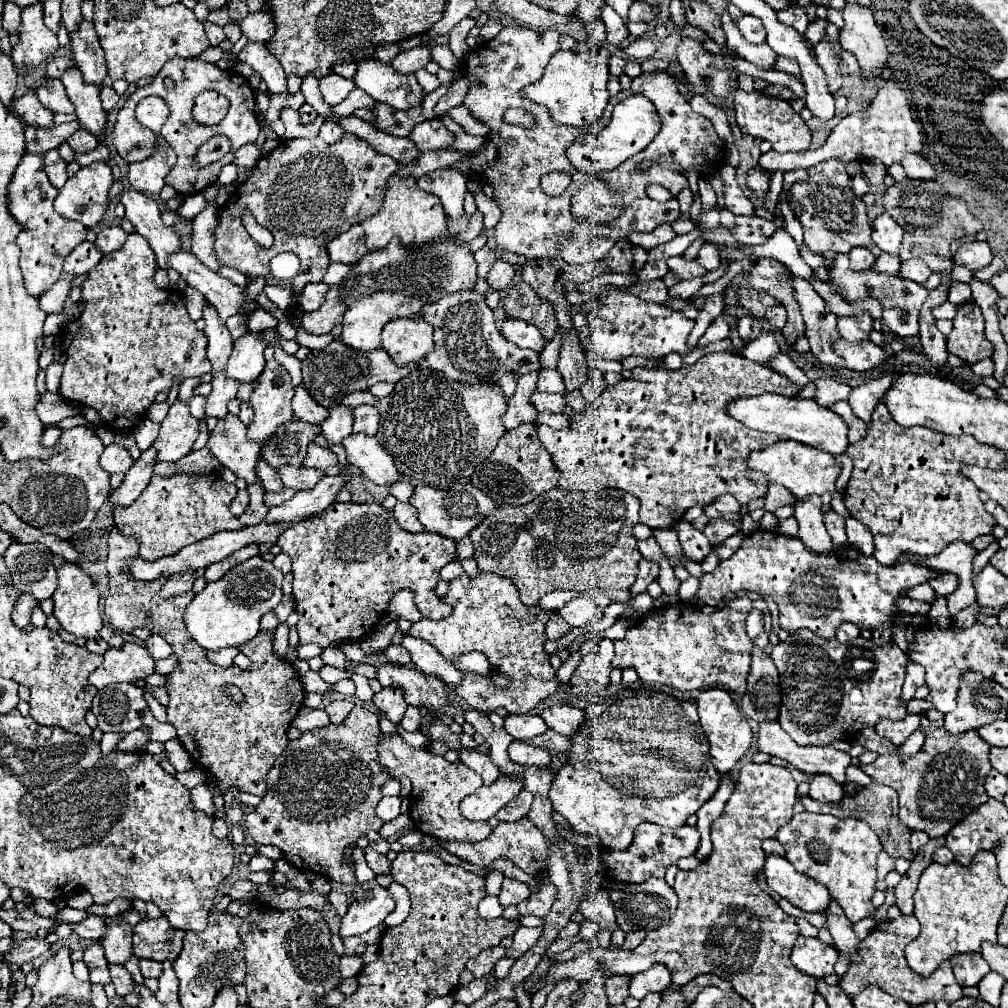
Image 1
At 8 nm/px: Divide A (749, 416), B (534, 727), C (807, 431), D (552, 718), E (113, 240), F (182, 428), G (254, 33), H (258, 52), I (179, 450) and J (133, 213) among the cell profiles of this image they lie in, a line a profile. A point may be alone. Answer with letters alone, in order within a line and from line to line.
A C
B
D
E
F I
G
H
J

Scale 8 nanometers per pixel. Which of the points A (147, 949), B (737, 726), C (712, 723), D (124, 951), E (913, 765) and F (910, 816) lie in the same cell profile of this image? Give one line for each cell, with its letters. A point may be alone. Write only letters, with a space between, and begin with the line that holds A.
A
B C
D
E F

